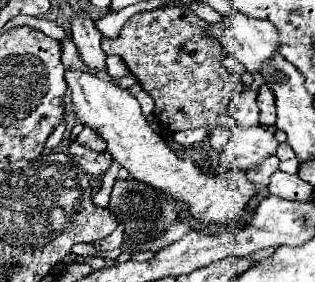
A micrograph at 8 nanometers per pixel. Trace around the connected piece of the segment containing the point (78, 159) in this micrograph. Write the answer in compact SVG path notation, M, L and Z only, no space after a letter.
M77 141L69 145L69 157L75 163L79 163L85 169L85 173L89 173L93 177L95 175L103 175L107 171L109 163L111 163L109 153L93 153L93 151L85 149L83 145L79 145Z

